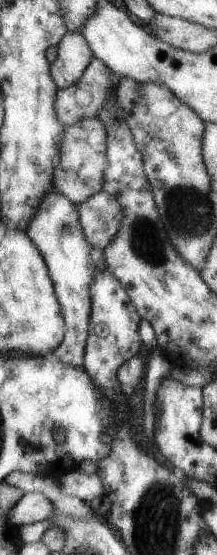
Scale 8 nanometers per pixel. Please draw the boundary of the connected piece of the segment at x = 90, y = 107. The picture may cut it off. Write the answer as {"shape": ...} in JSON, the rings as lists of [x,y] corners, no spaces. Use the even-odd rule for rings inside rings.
{"shape":[[[94,57],[76,83],[57,90],[57,121],[65,127],[82,119],[96,117],[119,83],[119,78],[114,76],[104,62]]]}

